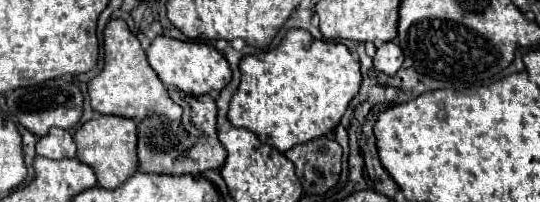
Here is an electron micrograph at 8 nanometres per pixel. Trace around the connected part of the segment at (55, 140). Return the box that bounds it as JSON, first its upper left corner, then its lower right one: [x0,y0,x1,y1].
[36,129,76,159]

